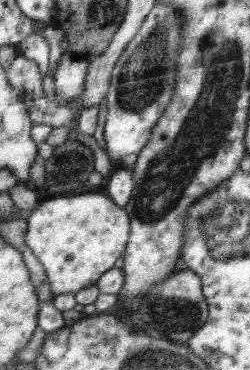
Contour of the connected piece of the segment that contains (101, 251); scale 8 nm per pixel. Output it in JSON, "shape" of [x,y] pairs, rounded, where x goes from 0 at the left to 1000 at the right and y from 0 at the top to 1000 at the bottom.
{"shape":[[[308,522],[276,532],[212,532],[180,538],[108,578],[112,624],[100,657],[128,684],[160,703],[188,738],[204,786],[220,800],[244,792],[304,792],[348,776],[376,773],[396,749],[456,722],[456,711],[488,695],[488,678],[512,657],[520,608],[504,568],[480,559],[424,522]]]}

